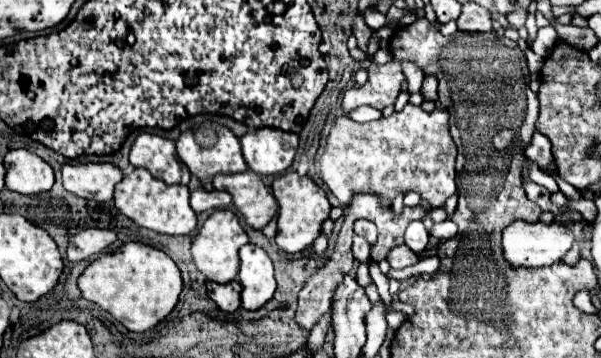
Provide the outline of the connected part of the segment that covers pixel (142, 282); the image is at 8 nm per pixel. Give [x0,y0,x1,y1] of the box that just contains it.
[79,243,183,333]

